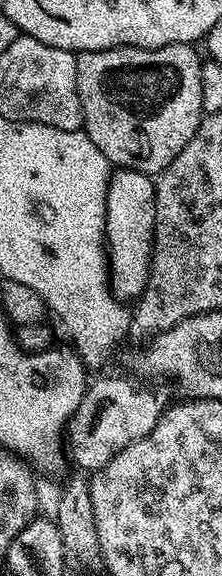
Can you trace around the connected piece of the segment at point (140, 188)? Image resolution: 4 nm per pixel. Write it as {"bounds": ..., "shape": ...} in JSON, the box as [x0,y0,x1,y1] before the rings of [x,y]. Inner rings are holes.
{"bounds":[105,169,155,300],"shape":[[[116,169],[107,185],[105,216],[105,245],[109,251],[109,278],[114,293],[124,299],[131,298],[127,300],[137,300],[145,292],[151,275],[151,251],[155,244],[155,178],[139,170]]]}

